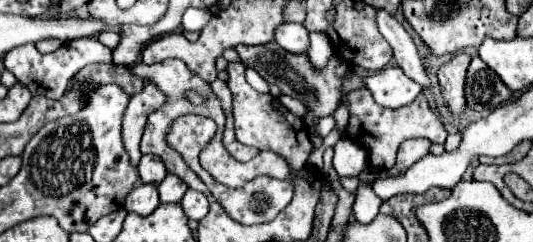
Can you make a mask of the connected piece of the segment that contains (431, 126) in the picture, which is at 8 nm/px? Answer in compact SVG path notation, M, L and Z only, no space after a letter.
M369 89L351 91L347 95L347 103L349 103L349 111L351 111L349 125L347 125L347 135L353 141L371 149L371 167L375 167L375 169L383 169L383 167L391 169L395 165L399 145L407 139L425 137L431 143L445 143L447 131L445 131L439 115L429 107L423 93L411 105L405 105L401 109L389 109L389 107L377 105Z

